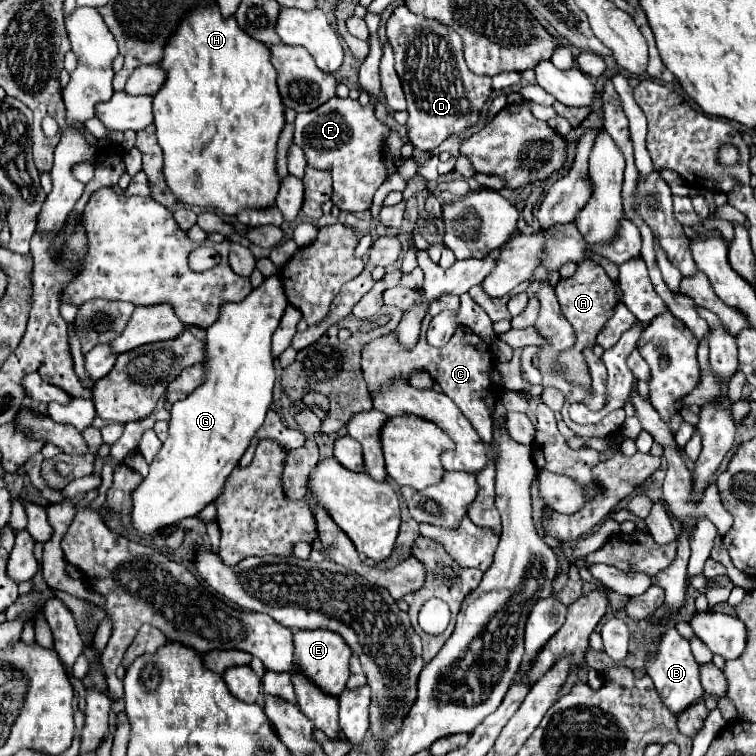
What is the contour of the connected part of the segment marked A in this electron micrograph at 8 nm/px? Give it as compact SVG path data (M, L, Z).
M582 260L582 264L578 264L574 276L560 278L560 282L556 284L556 296L560 302L562 314L568 318L568 322L576 330L576 346L580 350L594 348L598 332L604 328L606 320L610 320L610 312L614 312L614 308L618 304L616 284L608 278L608 274L602 268L602 286L600 286L600 274L596 274L596 264L592 260Z

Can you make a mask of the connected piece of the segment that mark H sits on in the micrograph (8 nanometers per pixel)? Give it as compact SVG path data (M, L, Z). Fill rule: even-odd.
M200 6L196 12L190 12L186 16L186 20L182 20L180 28L176 30L176 34L170 38L170 42L164 48L164 58L162 58L160 66L166 72L166 82L164 82L162 90L154 96L154 126L156 126L156 140L158 140L160 148L164 150L164 178L168 182L170 190L174 192L174 196L182 204L206 209L218 208L226 216L236 216L238 212L242 212L242 208L274 206L276 194L280 190L280 182L282 182L282 178L276 172L276 142L278 142L278 136L280 136L286 120L284 120L284 104L280 100L278 86L276 86L276 70L270 64L268 46L264 46L262 42L256 42L248 34L244 34L238 28L234 18L222 20L218 6L214 6L214 8L212 6L208 6L208 8Z

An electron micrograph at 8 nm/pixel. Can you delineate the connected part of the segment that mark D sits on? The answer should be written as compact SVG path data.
M406 6L394 10L386 34L408 102L406 132L414 148L438 148L448 136L474 126L492 92L492 82L488 76L476 76L468 70L460 34L434 18L412 14Z

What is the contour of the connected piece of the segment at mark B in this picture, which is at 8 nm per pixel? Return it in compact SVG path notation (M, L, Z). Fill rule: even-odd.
M668 628L664 632L664 636L660 638L660 644L658 644L658 652L648 662L646 672L652 679L666 708L670 708L670 712L676 716L704 696L704 688L700 684L700 666L690 652L690 642L686 638L682 638L676 632L676 628Z

